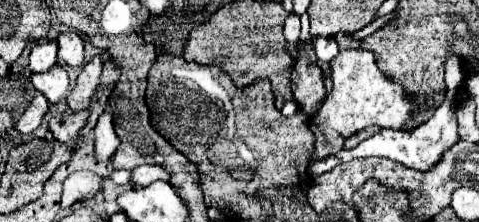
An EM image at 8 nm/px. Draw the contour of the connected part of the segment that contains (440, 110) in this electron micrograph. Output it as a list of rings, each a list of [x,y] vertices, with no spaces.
[[[445,96],[445,100],[441,102],[441,106],[437,106],[437,110],[433,112],[433,116],[413,128],[413,130],[381,130],[377,134],[373,134],[371,138],[363,140],[359,146],[351,148],[351,150],[341,150],[339,154],[323,160],[323,162],[315,162],[309,166],[309,174],[311,176],[319,176],[323,172],[327,172],[329,168],[333,168],[335,164],[341,164],[341,162],[347,162],[347,160],[353,160],[353,158],[365,158],[365,156],[385,156],[389,160],[395,160],[407,168],[413,168],[413,170],[429,170],[431,166],[435,166],[435,162],[439,162],[441,154],[453,146],[457,140],[459,140],[459,132],[457,132],[457,118],[455,118],[455,102]]]

